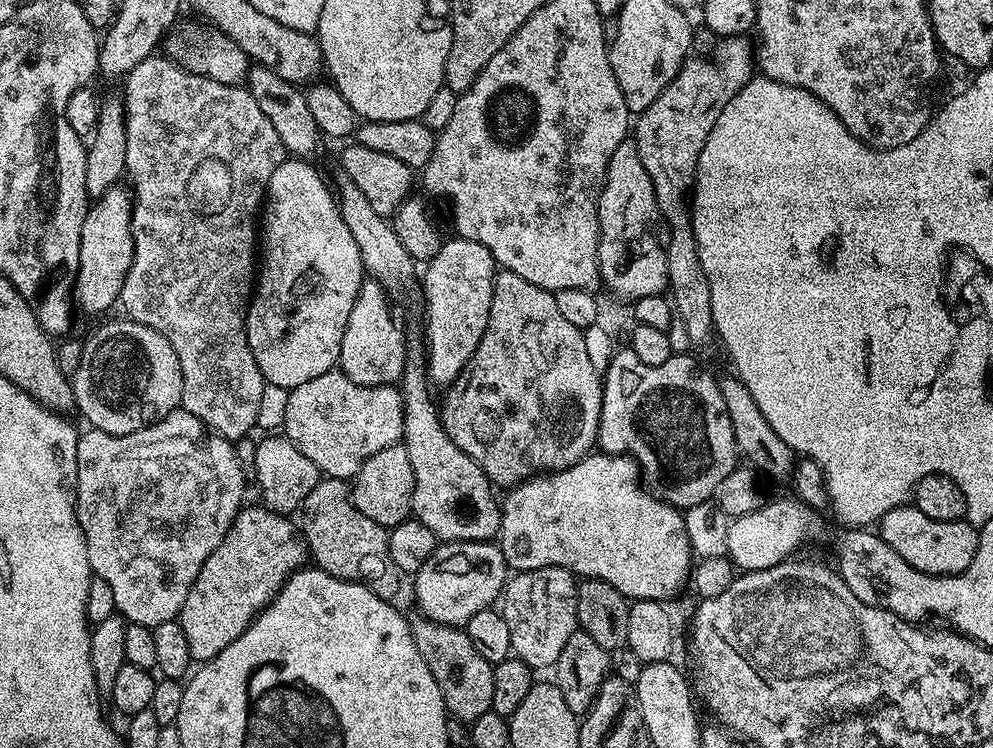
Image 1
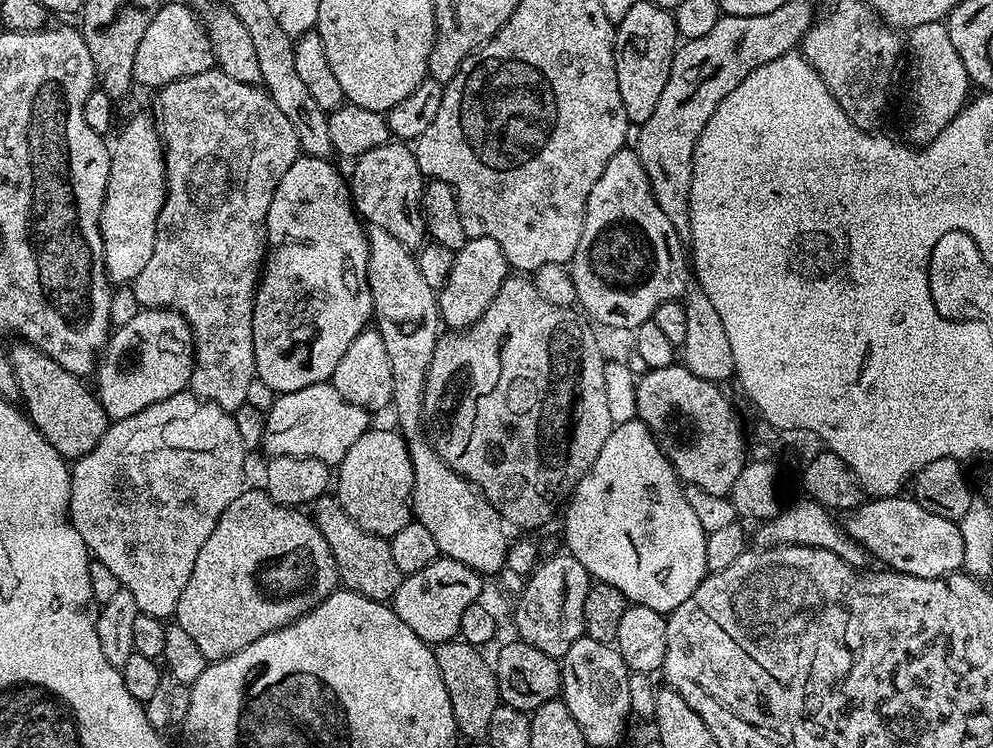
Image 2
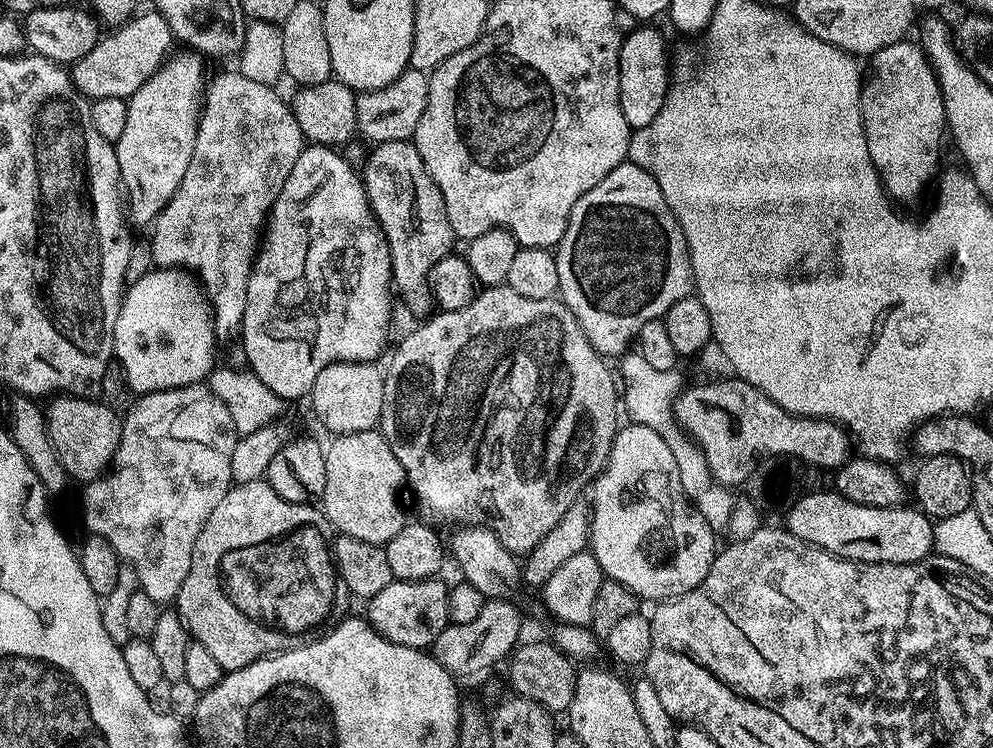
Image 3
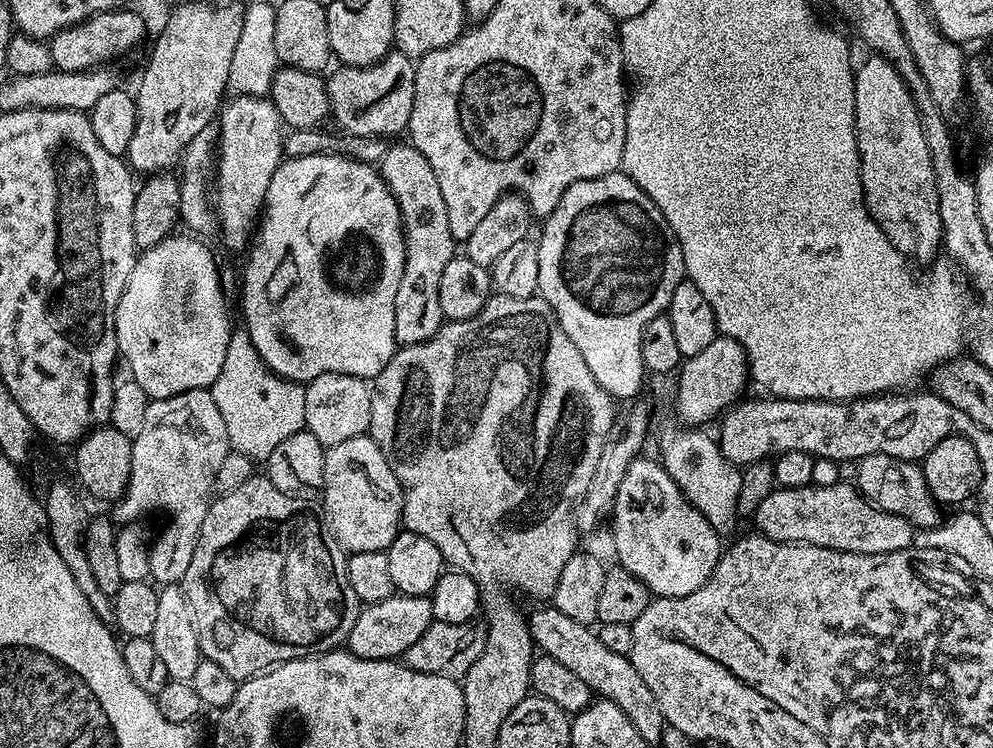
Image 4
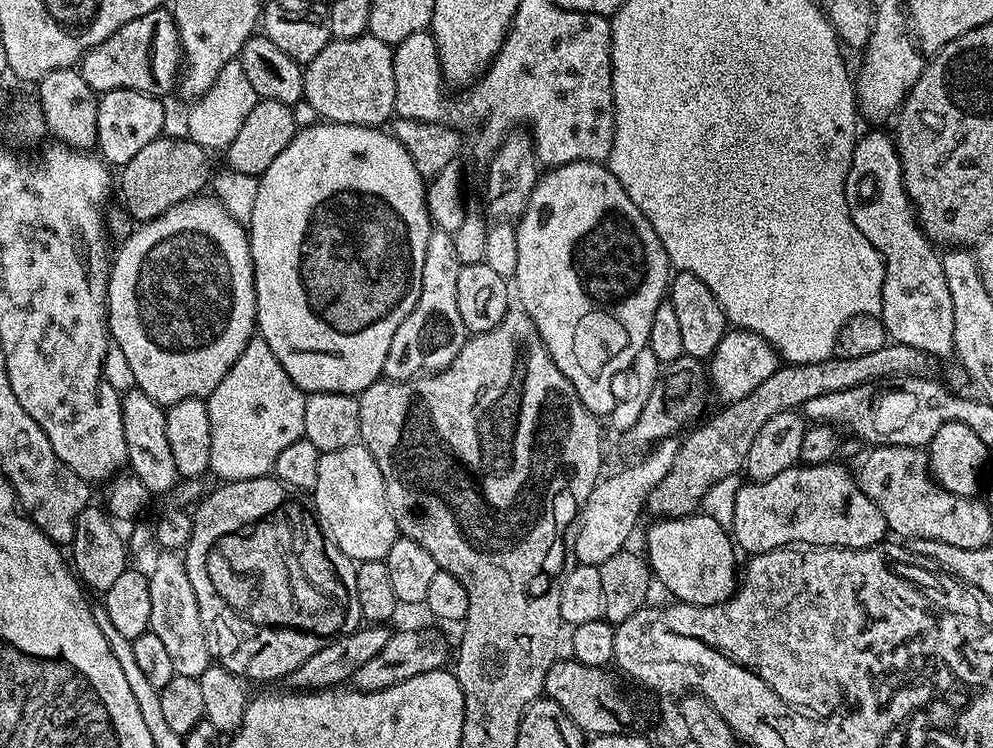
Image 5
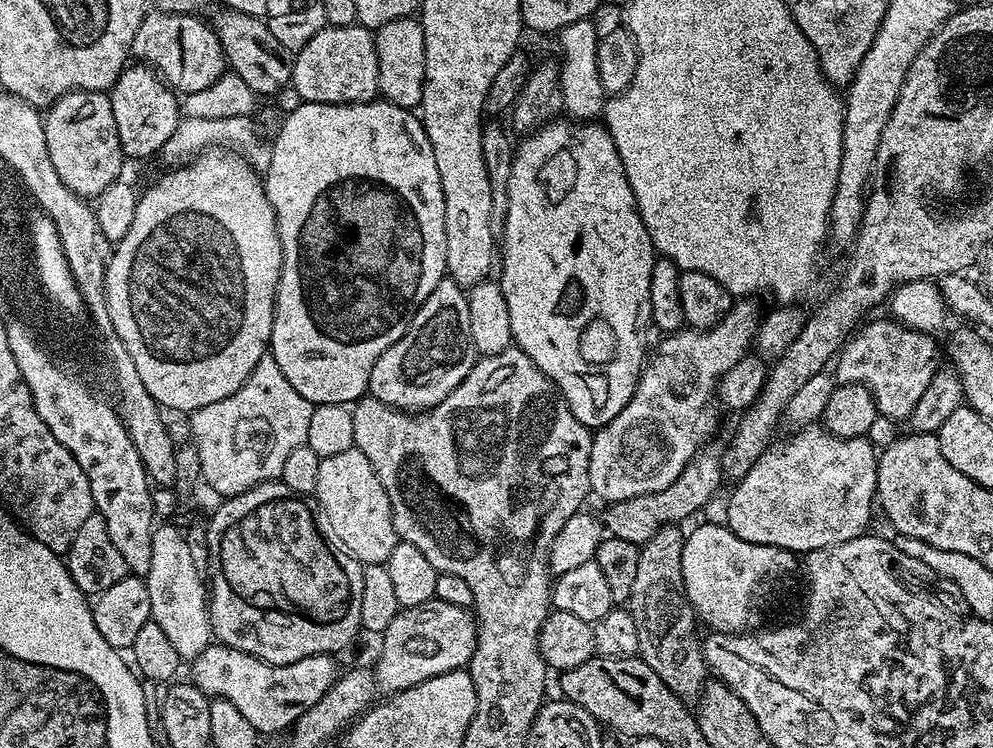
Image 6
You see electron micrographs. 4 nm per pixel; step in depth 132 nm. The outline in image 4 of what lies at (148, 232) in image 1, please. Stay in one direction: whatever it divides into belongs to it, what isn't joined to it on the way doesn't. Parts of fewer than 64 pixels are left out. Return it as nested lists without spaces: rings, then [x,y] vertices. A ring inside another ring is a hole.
[[[233,95],[218,113],[218,127],[214,209],[219,220],[219,235],[224,236],[230,247],[243,249],[257,227],[266,190],[270,190],[270,178],[274,178],[274,170],[278,170],[278,166],[285,159],[286,125],[271,99],[263,96]]]

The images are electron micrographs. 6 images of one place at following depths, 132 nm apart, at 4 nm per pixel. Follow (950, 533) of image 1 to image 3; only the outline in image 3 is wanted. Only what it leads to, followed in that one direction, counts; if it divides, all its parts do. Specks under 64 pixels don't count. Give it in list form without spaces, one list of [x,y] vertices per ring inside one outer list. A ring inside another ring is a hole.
[[[835,490],[829,492],[812,492],[797,499],[788,512],[786,527],[798,538],[808,544],[818,546],[835,556],[847,560],[861,560],[867,564],[918,564],[928,559],[934,552],[934,524],[919,507],[901,506],[899,508],[875,508],[862,506],[858,502],[850,502]]]

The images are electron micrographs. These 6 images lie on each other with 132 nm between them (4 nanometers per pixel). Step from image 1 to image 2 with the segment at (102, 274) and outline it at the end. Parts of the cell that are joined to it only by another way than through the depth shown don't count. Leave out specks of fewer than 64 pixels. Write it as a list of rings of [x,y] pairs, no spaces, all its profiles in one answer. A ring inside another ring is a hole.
[[[136,116],[120,133],[115,133],[116,141],[111,141],[110,178],[106,186],[106,194],[102,202],[100,215],[100,233],[104,247],[104,269],[108,271],[109,281],[113,285],[131,285],[146,270],[146,262],[154,254],[154,238],[158,226],[158,214],[164,205],[164,189],[166,177],[164,174],[164,146],[162,133],[157,121],[148,116]]]

